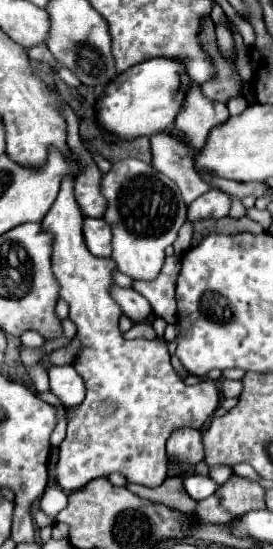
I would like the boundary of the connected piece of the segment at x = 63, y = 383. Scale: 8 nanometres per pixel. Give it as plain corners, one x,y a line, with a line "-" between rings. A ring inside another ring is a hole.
52,366
48,370
48,376
50,392
62,402
62,406
70,408
84,400
84,382
72,366

